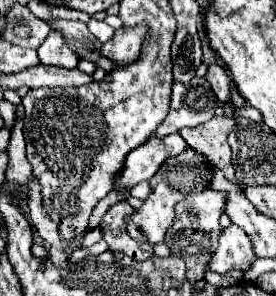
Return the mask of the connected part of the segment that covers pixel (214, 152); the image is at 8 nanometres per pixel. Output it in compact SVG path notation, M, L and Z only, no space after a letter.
M213 116L209 122L197 128L183 128L183 140L209 158L213 164L231 164L231 152L227 144L227 134L235 126L235 118L231 116Z

